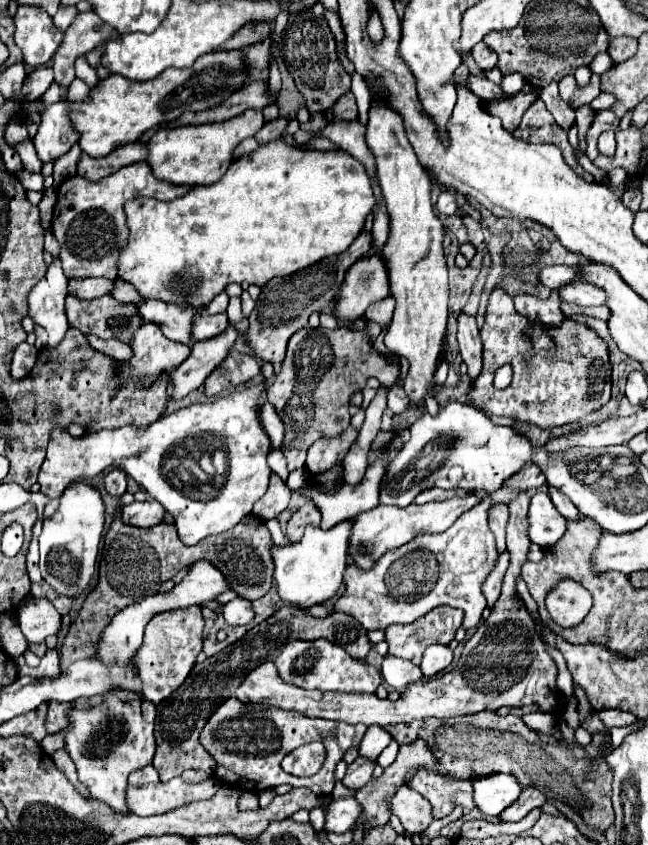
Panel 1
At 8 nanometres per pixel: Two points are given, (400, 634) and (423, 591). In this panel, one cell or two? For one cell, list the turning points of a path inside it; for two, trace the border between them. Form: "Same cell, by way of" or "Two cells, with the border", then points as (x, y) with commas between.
Two cells, with the border (385, 630), (386, 627), (393, 624), (407, 625), (413, 623), (432, 609), (441, 606), (462, 609), (464, 613), (462, 626)

